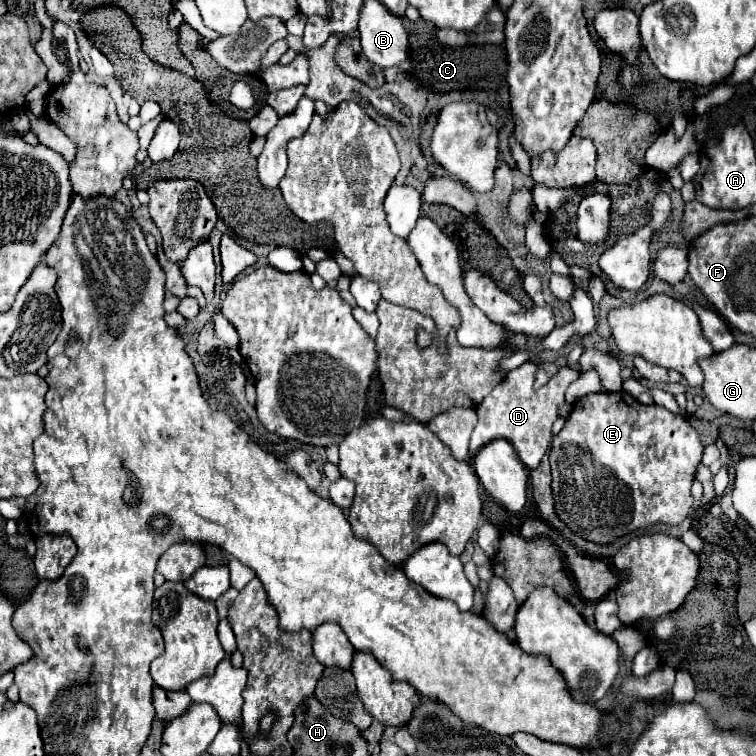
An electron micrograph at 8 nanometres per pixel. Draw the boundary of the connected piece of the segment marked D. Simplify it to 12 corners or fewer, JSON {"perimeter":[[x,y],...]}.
{"perimeter":[[536,363],[510,371],[476,409],[470,455],[504,437],[528,469],[552,443],[580,373],[534,389]]}

